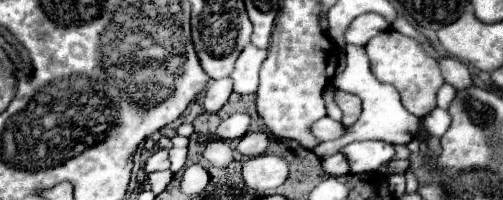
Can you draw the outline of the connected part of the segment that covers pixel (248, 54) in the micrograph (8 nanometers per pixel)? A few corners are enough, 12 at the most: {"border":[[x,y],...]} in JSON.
{"border":[[248,44],[230,74],[234,92],[254,94],[266,50]]}

